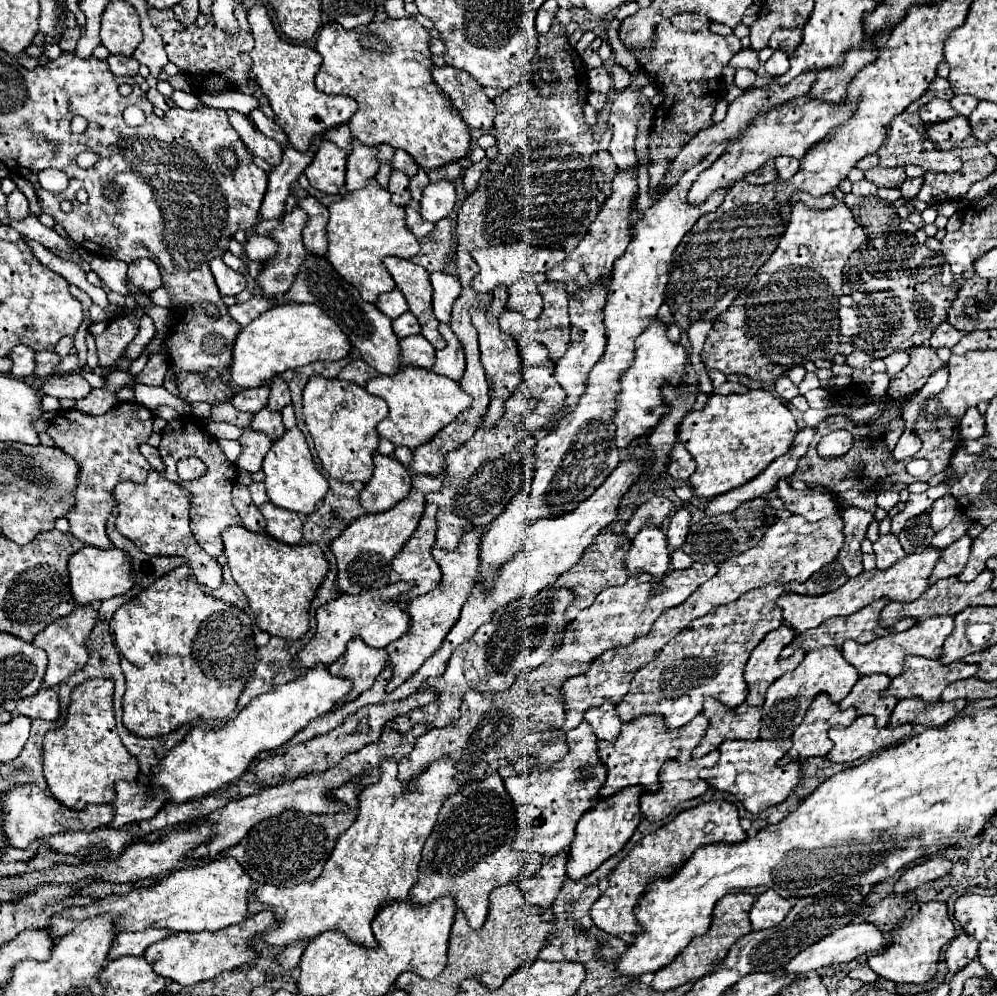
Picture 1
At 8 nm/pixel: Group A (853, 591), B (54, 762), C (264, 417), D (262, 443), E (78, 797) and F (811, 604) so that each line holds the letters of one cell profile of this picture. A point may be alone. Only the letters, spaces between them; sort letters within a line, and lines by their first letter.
A F
B E
C
D

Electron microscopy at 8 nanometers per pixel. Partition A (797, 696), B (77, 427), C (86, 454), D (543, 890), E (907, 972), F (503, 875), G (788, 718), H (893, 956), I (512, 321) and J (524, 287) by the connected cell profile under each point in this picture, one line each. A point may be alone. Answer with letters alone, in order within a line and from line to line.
A G
B C
D
E H
F
I
J

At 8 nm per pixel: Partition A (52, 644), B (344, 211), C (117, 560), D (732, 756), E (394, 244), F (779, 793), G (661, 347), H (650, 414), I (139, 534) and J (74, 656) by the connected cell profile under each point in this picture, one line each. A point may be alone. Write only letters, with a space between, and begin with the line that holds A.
A J
B E
C
D F
G H
I

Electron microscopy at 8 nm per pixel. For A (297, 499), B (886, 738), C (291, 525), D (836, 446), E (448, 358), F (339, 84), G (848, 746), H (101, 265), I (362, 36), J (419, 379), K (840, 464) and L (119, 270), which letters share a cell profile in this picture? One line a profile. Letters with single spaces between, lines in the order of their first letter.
A
B G
C
D
E
F I
H L
J
K

